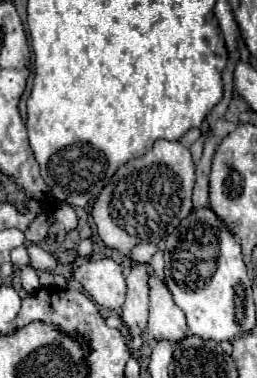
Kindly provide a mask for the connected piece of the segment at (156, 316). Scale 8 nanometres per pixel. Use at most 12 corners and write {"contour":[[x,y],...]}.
{"contour":[[150,277],[150,337],[176,343],[186,317],[170,291]]}

